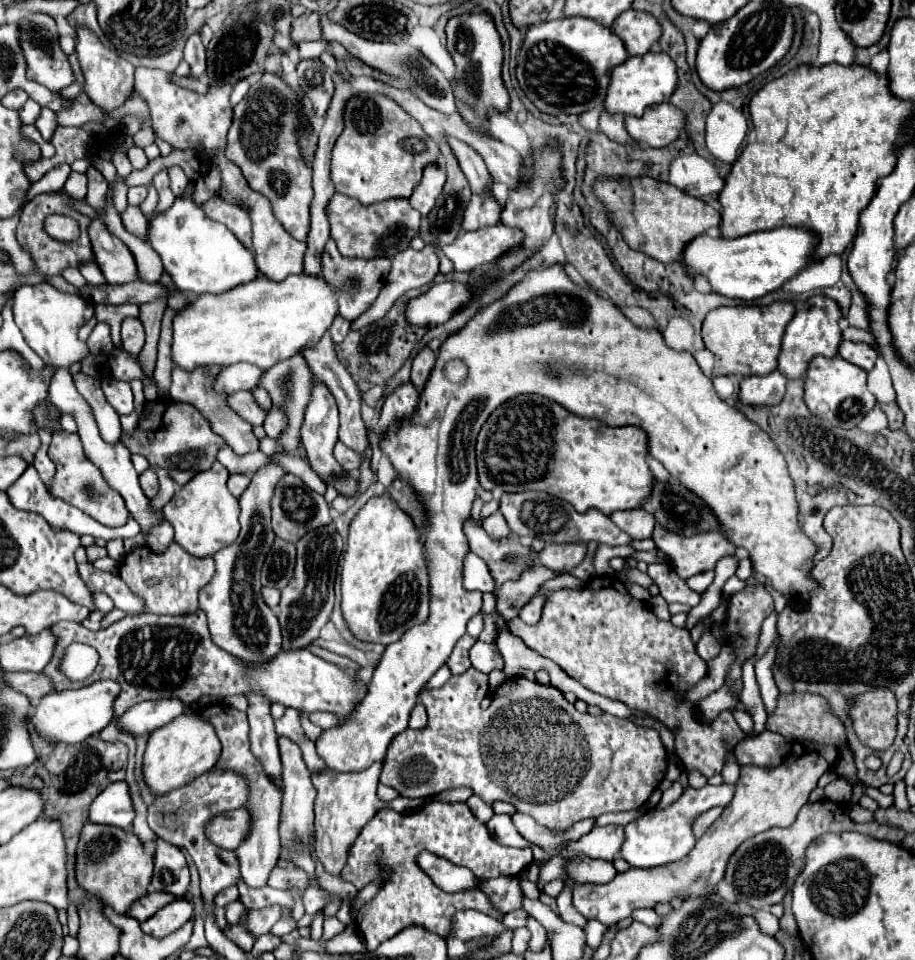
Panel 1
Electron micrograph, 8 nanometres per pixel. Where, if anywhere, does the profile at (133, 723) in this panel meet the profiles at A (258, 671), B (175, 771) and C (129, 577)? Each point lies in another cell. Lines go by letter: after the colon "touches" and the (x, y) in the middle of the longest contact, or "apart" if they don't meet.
A: touches (168, 698)
B: touches (166, 723)
C: apart

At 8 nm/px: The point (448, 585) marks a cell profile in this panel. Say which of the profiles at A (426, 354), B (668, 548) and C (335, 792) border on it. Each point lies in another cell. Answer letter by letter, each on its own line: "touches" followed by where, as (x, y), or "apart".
A: touches (430, 372)
B: touches (729, 540)
C: touches (352, 771)

